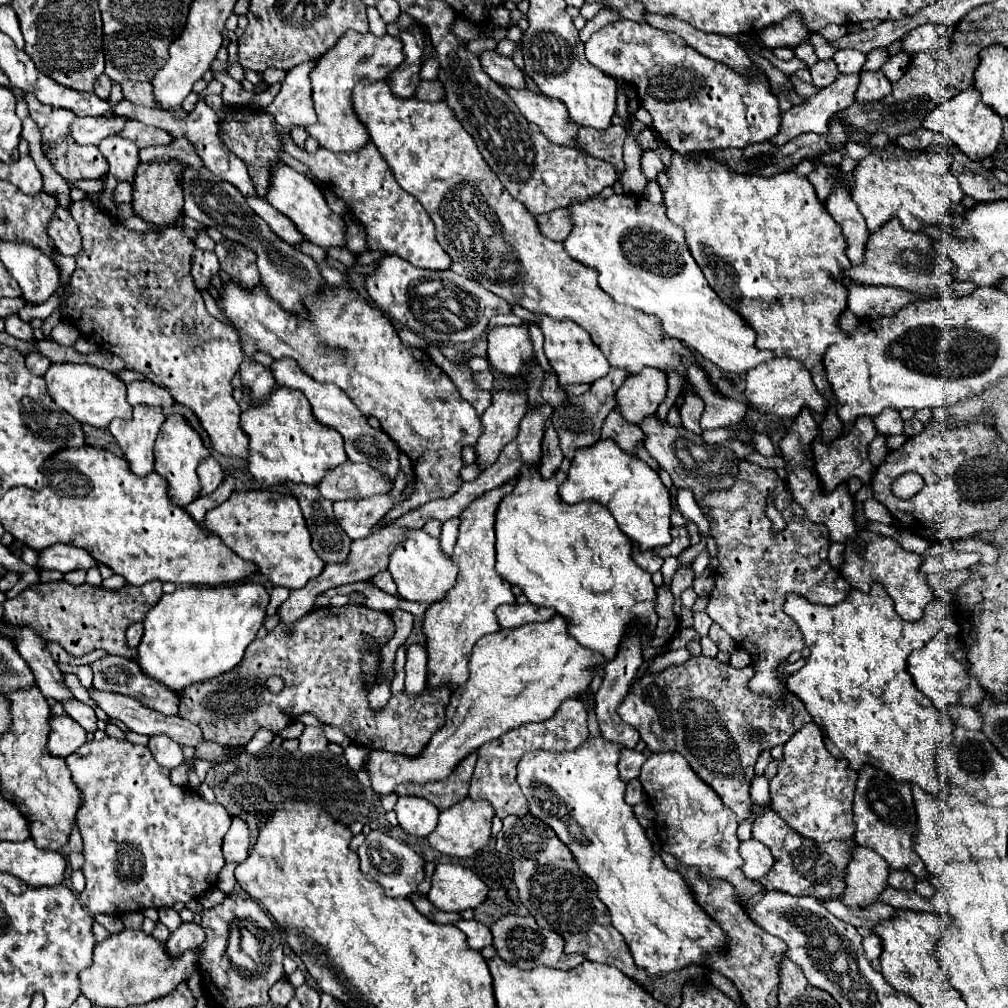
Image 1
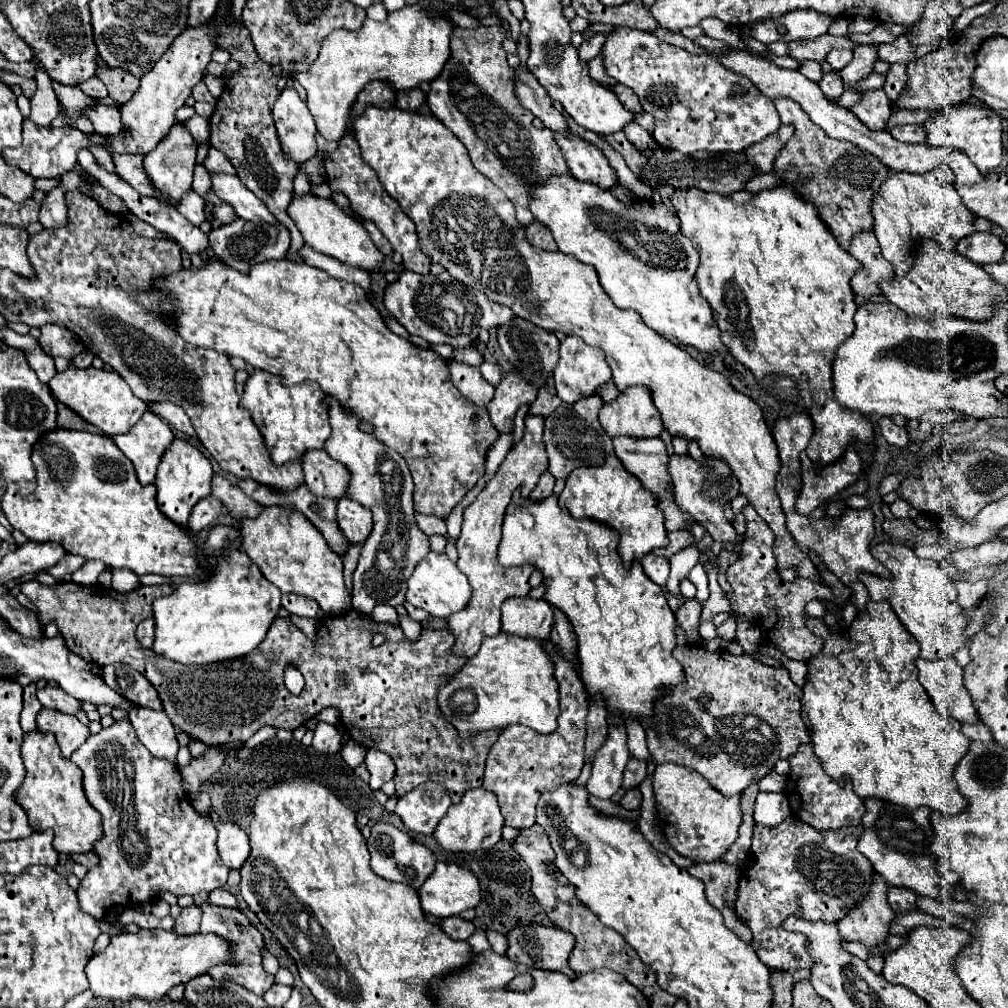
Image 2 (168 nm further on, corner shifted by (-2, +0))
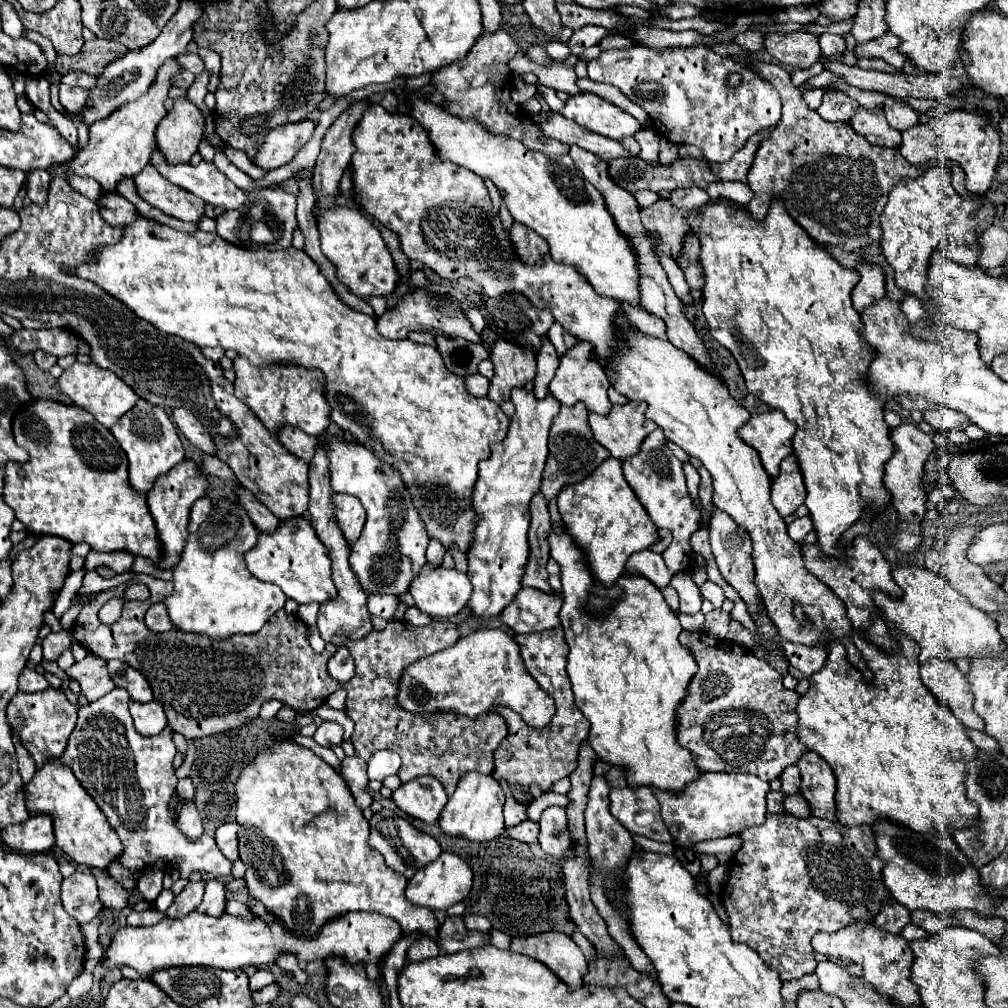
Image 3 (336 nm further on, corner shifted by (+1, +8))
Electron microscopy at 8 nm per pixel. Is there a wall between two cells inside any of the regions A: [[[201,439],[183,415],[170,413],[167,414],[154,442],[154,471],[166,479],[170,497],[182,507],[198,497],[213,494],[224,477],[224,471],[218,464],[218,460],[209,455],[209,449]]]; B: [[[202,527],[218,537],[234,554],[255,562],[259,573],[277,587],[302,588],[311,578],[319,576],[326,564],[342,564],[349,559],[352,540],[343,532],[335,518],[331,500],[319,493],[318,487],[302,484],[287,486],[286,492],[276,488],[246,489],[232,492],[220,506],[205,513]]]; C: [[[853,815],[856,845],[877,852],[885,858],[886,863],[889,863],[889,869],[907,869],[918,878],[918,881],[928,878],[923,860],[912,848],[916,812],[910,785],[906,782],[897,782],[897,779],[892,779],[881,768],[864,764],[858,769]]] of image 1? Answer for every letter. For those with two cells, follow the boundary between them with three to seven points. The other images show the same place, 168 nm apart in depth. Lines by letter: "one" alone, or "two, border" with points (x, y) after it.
A: two, border (209, 456), (205, 457), (196, 467), (199, 496)
B: two, border (286, 493), (291, 494), (297, 500), (306, 527), (310, 533), (312, 549), (326, 563)
C: one

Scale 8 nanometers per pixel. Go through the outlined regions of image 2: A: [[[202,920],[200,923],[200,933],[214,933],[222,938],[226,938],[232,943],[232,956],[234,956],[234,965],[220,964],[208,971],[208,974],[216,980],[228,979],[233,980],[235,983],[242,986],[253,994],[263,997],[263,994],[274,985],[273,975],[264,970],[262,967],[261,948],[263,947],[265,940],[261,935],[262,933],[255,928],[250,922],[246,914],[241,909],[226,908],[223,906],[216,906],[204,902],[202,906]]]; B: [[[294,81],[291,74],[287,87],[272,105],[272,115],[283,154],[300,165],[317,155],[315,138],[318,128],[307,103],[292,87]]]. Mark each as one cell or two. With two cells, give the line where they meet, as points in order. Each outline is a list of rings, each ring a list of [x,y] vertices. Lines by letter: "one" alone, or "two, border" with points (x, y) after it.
A: one
B: one

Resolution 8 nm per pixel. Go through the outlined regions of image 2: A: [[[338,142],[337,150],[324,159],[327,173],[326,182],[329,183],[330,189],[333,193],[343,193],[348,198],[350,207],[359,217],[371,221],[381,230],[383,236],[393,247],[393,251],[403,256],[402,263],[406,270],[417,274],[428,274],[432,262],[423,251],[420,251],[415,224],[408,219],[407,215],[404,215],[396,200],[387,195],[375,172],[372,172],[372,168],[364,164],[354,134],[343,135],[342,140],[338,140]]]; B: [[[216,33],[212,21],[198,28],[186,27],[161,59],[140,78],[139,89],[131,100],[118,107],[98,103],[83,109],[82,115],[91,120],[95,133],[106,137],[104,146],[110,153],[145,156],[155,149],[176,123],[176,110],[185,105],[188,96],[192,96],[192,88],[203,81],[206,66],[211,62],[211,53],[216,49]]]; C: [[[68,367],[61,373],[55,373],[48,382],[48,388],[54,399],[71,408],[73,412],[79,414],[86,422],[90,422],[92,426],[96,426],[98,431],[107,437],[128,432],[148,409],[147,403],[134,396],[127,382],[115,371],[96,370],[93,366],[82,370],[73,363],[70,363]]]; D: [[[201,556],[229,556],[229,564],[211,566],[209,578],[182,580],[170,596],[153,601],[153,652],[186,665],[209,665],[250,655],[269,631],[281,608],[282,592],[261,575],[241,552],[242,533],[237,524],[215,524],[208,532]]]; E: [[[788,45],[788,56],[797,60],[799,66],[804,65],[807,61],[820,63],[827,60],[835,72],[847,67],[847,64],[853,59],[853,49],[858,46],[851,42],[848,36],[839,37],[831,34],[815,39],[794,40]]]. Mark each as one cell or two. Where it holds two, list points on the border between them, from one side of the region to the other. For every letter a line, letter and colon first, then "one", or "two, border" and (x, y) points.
A: one
B: two, border (118, 106), (122, 128), (118, 133), (105, 136)
C: one
D: one
E: two, border (852, 49), (833, 48), (826, 55), (826, 59)

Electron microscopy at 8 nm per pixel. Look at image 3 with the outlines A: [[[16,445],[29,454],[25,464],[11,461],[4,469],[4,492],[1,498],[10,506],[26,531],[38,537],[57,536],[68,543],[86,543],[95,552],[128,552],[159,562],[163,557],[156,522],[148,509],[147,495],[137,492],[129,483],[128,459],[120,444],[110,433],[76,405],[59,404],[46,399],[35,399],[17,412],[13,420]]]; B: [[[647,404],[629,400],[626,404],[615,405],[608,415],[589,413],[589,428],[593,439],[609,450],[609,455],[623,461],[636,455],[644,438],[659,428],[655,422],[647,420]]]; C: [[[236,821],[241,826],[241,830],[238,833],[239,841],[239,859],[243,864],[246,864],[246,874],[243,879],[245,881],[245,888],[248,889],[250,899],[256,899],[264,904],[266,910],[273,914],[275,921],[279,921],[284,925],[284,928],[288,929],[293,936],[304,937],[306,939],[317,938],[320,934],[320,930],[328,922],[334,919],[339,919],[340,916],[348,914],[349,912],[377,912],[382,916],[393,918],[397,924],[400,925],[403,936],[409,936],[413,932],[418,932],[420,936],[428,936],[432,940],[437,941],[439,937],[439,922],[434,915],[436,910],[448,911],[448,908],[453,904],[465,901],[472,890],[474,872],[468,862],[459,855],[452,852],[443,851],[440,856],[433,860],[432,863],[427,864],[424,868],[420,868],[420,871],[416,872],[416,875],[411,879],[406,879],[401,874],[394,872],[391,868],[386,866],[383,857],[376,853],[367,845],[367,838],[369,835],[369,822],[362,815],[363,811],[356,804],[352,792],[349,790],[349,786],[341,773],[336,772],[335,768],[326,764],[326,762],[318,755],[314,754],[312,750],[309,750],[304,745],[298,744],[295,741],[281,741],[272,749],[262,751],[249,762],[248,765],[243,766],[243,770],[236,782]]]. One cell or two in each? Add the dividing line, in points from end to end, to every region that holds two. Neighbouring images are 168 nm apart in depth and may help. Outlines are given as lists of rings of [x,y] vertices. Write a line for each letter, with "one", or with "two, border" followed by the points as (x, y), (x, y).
A: one
B: one
C: two, border (408, 879), (405, 896), (415, 905), (427, 907), (433, 911)

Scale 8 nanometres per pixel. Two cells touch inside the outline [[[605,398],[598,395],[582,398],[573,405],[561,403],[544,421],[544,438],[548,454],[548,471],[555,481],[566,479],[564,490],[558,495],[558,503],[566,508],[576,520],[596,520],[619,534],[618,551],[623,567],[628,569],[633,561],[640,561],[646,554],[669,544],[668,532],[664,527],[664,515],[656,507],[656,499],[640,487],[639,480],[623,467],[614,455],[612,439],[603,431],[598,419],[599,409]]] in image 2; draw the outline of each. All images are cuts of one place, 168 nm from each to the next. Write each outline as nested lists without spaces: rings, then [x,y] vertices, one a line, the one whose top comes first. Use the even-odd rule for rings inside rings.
[[[595,395],[582,398],[573,405],[561,403],[545,418],[543,441],[548,454],[548,471],[555,481],[567,479],[575,469],[604,465],[606,459],[614,455],[612,439],[603,431],[598,419],[604,402],[605,398]]]
[[[610,455],[604,465],[575,469],[567,477],[558,503],[576,520],[596,520],[619,534],[618,551],[623,567],[669,544],[664,527],[664,515],[656,507],[656,499],[640,487],[639,480],[623,467],[616,455]]]

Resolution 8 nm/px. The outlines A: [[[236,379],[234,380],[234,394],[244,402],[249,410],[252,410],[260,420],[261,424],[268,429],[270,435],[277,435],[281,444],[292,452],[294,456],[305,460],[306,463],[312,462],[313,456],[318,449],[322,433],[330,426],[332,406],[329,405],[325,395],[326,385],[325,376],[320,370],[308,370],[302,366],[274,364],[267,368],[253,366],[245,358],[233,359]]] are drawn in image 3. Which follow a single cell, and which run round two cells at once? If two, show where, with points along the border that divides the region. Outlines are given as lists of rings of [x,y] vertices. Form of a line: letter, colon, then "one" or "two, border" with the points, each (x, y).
A: two, border (277, 435), (283, 427), (292, 426), (319, 438)

